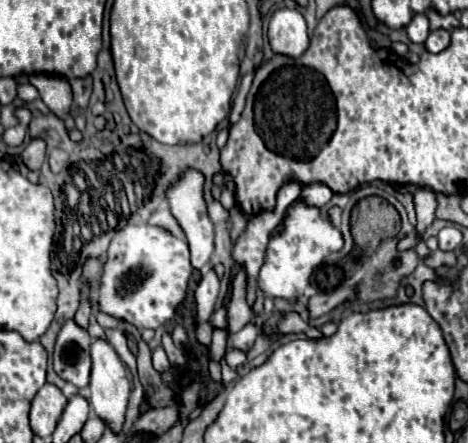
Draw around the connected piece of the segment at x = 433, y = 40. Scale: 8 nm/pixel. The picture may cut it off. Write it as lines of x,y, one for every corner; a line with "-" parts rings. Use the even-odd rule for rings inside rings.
437,29
437,31
433,31
433,33
427,37
425,49
427,49
429,53
439,53
439,51
447,49
449,43
451,43
451,33
445,31
445,29

